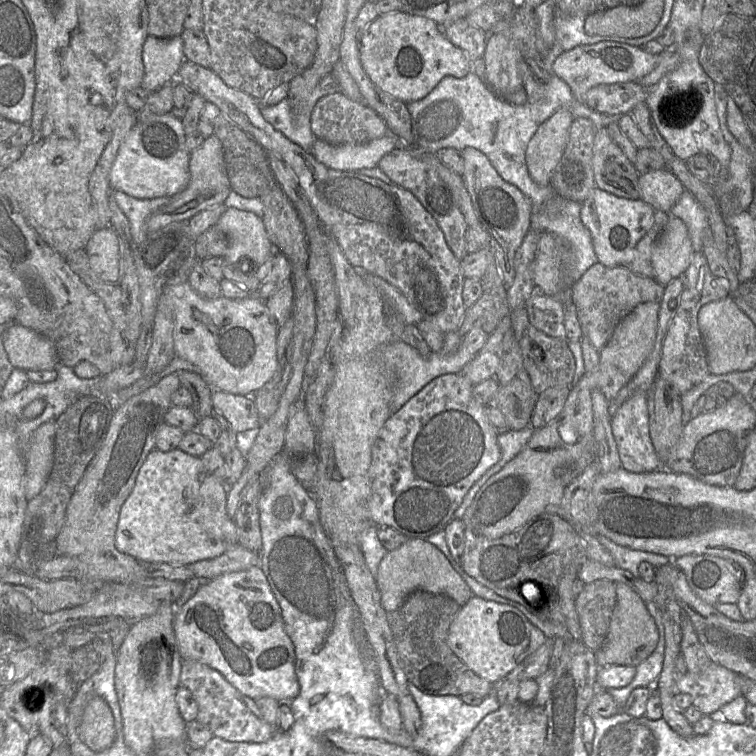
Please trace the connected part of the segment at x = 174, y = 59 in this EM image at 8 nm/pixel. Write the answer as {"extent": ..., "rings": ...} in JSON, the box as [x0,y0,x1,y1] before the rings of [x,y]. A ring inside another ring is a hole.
{"extent":[141,35,185,93],"rings":[[[180,35],[171,38],[149,36],[143,45],[144,77],[141,87],[154,93],[174,81],[185,59]]]}

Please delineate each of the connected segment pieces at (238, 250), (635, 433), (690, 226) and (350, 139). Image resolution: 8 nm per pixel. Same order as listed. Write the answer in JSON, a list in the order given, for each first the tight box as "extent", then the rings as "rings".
[{"extent":[215,208,277,269],"rings":[[[227,208],[215,224],[227,237],[228,249],[223,257],[227,264],[249,262],[252,269],[260,267],[277,250],[269,240],[262,218],[253,212]]]},{"extent":[611,392,662,473],"rings":[[[647,392],[636,393],[624,402],[611,418],[612,433],[617,444],[621,467],[629,472],[647,473],[662,468],[650,437],[647,402]]]},{"extent":[669,191,707,252],"rings":[[[684,191],[669,212],[670,216],[681,219],[687,229],[694,252],[700,252],[704,246],[704,232],[707,227],[707,214],[703,205],[689,192]]]},{"extent":[311,92,389,145],"rings":[[[338,92],[322,97],[311,114],[311,129],[318,139],[334,145],[364,144],[389,133],[384,120],[371,108]]]}]

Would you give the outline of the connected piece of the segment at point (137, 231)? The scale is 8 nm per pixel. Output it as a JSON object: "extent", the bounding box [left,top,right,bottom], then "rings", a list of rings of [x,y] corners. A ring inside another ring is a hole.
{"extent":[113,190,170,245],"rings":[[[118,190],[114,191],[113,197],[123,214],[128,219],[135,245],[141,244],[146,239],[148,235],[146,230],[148,219],[159,208],[166,205],[170,199],[170,197],[138,199]]]}

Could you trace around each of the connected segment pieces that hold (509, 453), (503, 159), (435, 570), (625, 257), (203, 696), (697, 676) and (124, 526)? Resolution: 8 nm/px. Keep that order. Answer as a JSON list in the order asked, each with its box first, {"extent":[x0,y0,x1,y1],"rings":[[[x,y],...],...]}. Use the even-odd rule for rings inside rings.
[{"extent":[454,426,534,519],"rings":[[[529,426],[522,430],[508,429],[504,433],[500,433],[497,438],[500,448],[499,461],[490,467],[468,490],[461,504],[454,512],[454,518],[461,519],[467,508],[471,505],[475,495],[479,489],[488,481],[494,474],[500,471],[510,460],[512,460],[527,444],[532,437],[534,429]]]},{"extent":[407,71,622,208],"rings":[[[473,71],[463,78],[444,77],[425,98],[407,103],[414,146],[437,154],[445,148],[461,151],[466,147],[476,148],[487,156],[505,181],[519,188],[534,208],[539,207],[557,193],[551,183],[544,186],[536,184],[527,169],[526,148],[538,127],[560,109],[569,111],[573,118],[590,120],[596,128],[606,128],[610,123],[617,123],[622,116],[599,113],[576,100],[568,84],[555,74],[549,74],[549,79],[543,86],[544,96],[540,101],[514,105],[498,96]]]},{"extent":[376,538,474,612],"rings":[[[409,538],[398,548],[388,551],[379,563],[376,581],[386,612],[398,609],[415,590],[446,595],[461,606],[474,595],[447,557],[424,538]]]},{"extent":[581,187,655,266],"rings":[[[597,187],[581,203],[581,221],[590,231],[598,262],[605,266],[625,266],[640,239],[652,227],[655,209],[642,199],[616,196]]]},{"extent":[180,660,280,743],"rings":[[[183,660],[180,684],[192,692],[197,702],[197,720],[206,725],[216,737],[231,742],[264,743],[272,739],[280,731],[264,719],[254,699],[239,692],[220,672],[206,664],[193,660]]]},{"extent":[672,662,745,715],"rings":[[[714,662],[701,672],[686,672],[675,680],[672,686],[672,695],[686,693],[691,695],[693,706],[698,708],[704,715],[717,715],[719,710],[727,703],[741,696],[741,679],[745,678],[740,674]]]},{"extent":[116,448,238,566],"rings":[[[179,448],[167,452],[153,449],[121,507],[116,548],[143,563],[189,566],[220,556],[238,543],[234,518],[227,513],[228,488],[225,481],[208,472],[201,457]]]}]

